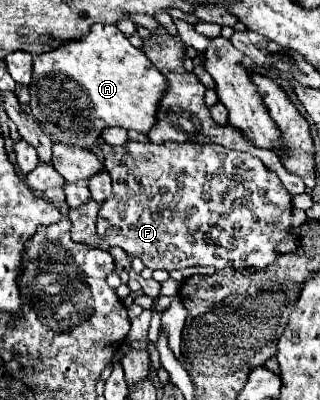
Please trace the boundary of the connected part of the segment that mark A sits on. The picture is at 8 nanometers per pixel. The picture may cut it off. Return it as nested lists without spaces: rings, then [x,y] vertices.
[[[93,25],[89,35],[77,41],[67,41],[49,53],[35,55],[33,79],[29,85],[29,105],[35,121],[41,125],[41,129],[45,129],[45,133],[51,135],[53,141],[91,149],[105,127],[135,129],[147,135],[155,123],[157,103],[163,97],[165,87],[167,81],[157,71],[157,67],[145,57],[143,51],[135,49],[115,25]]]

